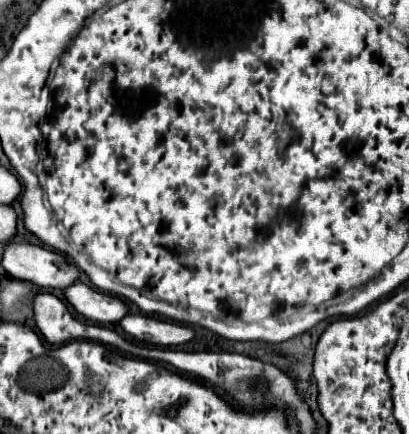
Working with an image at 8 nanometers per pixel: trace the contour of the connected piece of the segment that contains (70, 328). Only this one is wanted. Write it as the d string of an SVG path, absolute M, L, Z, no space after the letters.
M38 293L32 299L34 323L44 339L58 347L76 339L86 339L86 329L90 325L72 317L68 307L52 293Z

